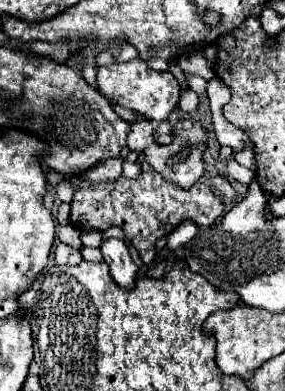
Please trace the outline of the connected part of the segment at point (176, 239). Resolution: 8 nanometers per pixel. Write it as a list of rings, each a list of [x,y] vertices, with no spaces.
[[[191,220],[183,222],[179,228],[175,228],[175,230],[169,234],[169,238],[167,238],[167,250],[169,250],[169,252],[177,250],[177,248],[183,246],[185,242],[189,242],[195,234],[197,234],[197,226],[195,226]]]

